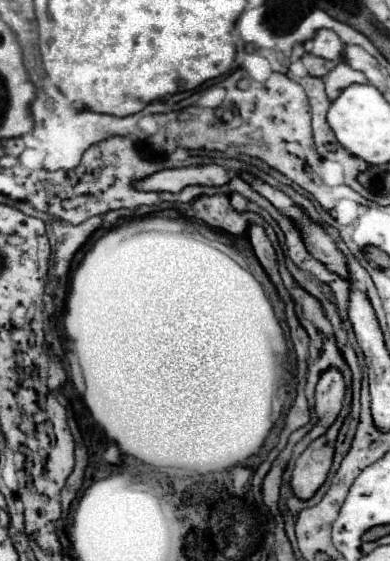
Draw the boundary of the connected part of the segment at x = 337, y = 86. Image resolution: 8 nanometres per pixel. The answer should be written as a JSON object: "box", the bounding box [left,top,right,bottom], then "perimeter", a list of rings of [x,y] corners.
{"box":[324,63,368,101],"perimeter":[[[338,63],[326,77],[324,77],[324,85],[326,85],[326,95],[330,101],[334,101],[348,85],[352,83],[368,83],[364,73],[358,73],[356,69],[350,69],[348,63]]]}

